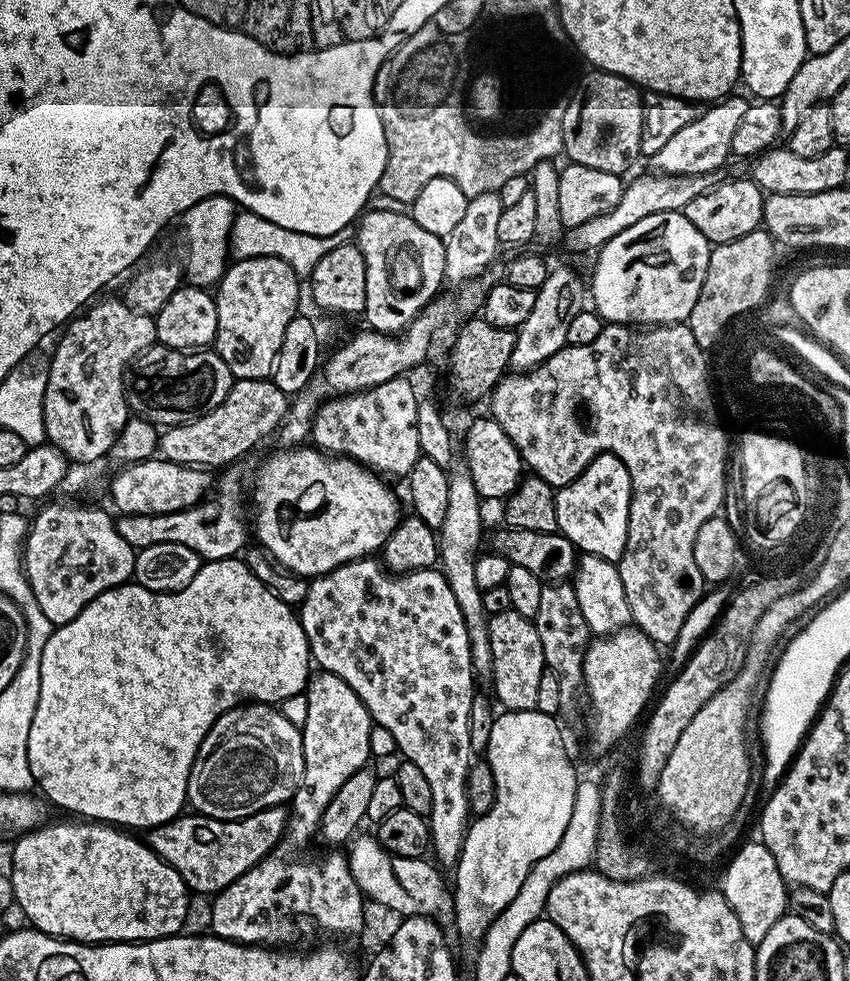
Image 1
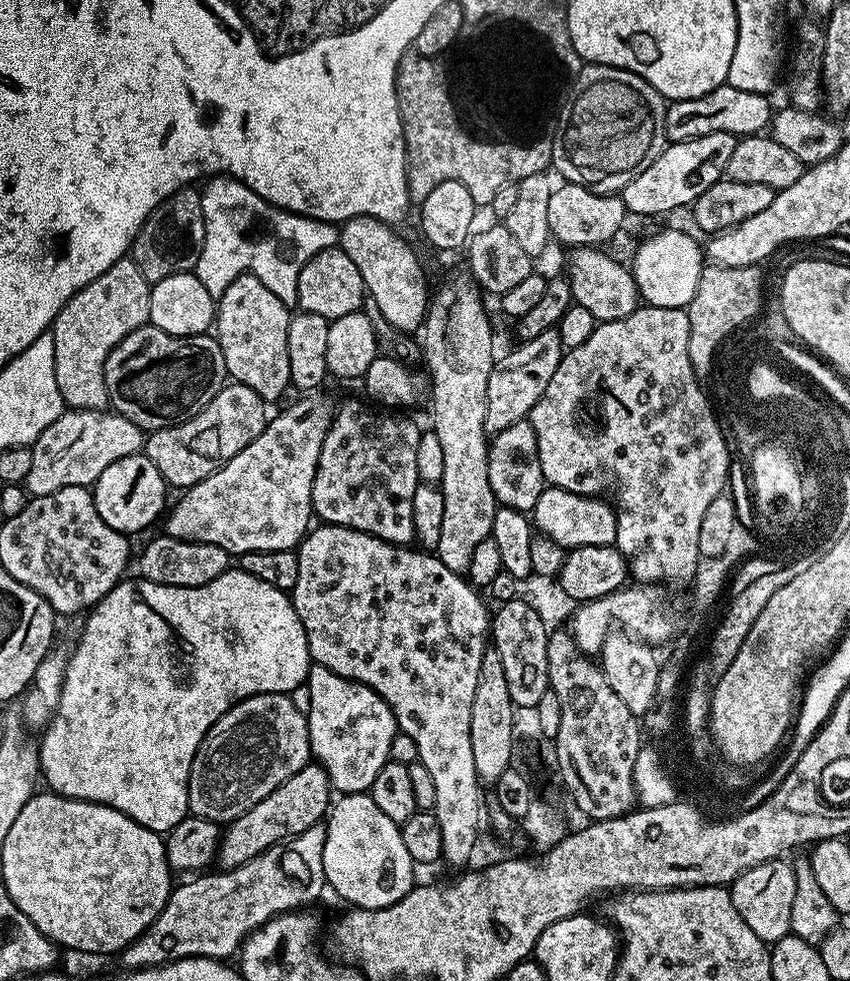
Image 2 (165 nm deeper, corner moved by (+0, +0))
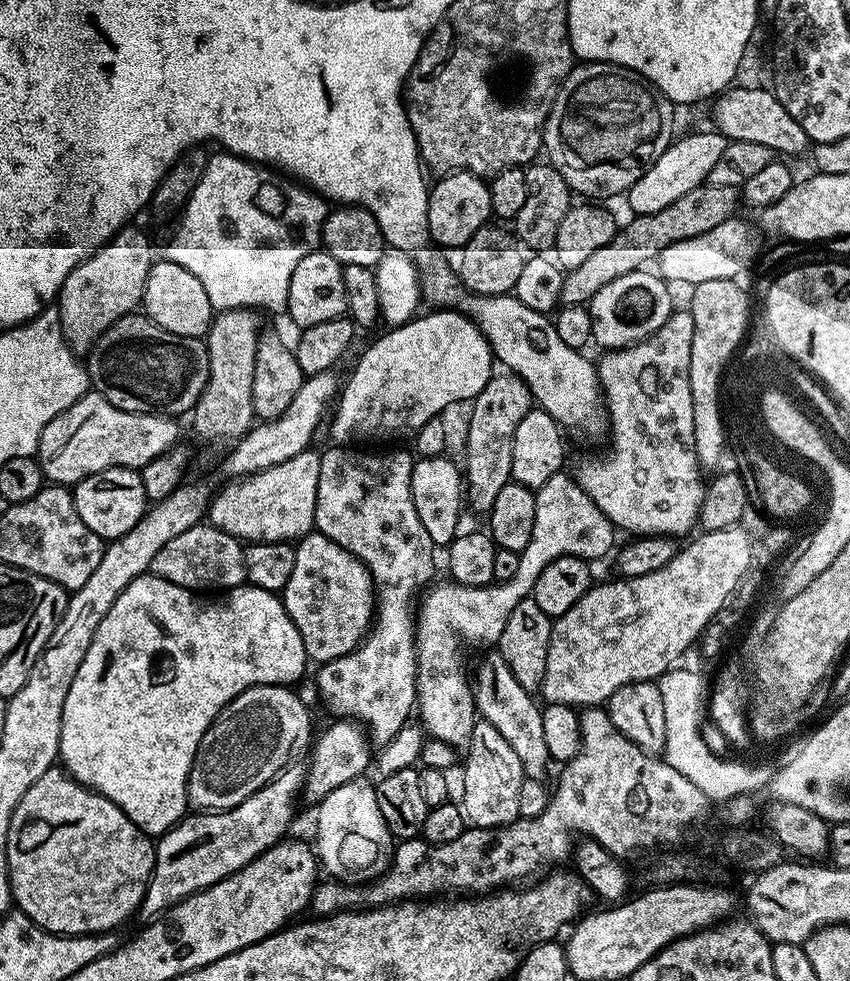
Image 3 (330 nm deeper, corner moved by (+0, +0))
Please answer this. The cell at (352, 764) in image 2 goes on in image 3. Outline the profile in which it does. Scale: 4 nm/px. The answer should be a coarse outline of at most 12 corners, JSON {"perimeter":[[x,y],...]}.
{"perimeter":[[332,446],[315,531],[368,567],[374,623],[317,667],[383,746],[416,707],[416,613],[438,548],[413,453]]}

